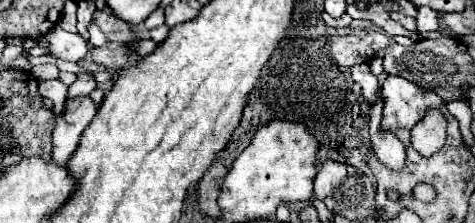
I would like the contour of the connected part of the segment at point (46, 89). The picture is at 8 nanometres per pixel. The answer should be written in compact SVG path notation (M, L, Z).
M40 81L38 83L38 93L42 95L42 98L52 99L54 105L56 105L56 113L60 113L62 105L66 101L68 87L62 85L60 81Z

